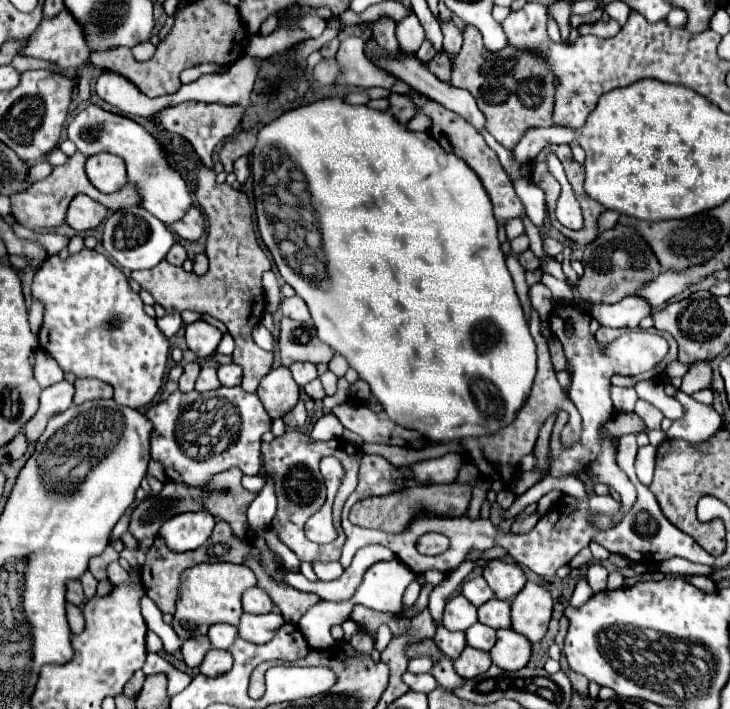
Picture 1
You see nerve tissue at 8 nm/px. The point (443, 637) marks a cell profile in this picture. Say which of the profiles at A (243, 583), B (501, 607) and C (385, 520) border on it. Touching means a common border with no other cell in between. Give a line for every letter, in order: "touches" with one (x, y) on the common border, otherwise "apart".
A: apart
B: apart
C: apart

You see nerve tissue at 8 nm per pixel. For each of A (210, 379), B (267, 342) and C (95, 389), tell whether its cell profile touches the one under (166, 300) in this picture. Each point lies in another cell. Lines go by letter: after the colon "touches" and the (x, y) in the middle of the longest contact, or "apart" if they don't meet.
A: apart
B: touches (255, 341)
C: apart

